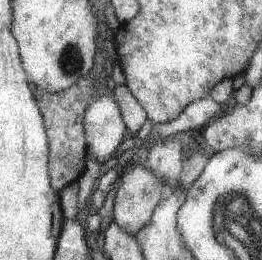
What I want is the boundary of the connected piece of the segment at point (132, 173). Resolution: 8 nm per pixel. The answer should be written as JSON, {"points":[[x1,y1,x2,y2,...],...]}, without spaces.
{"points":[[134,163,118,173,121,177,114,196,111,222,134,237,150,222,154,208,167,191,162,180,143,165]]}

